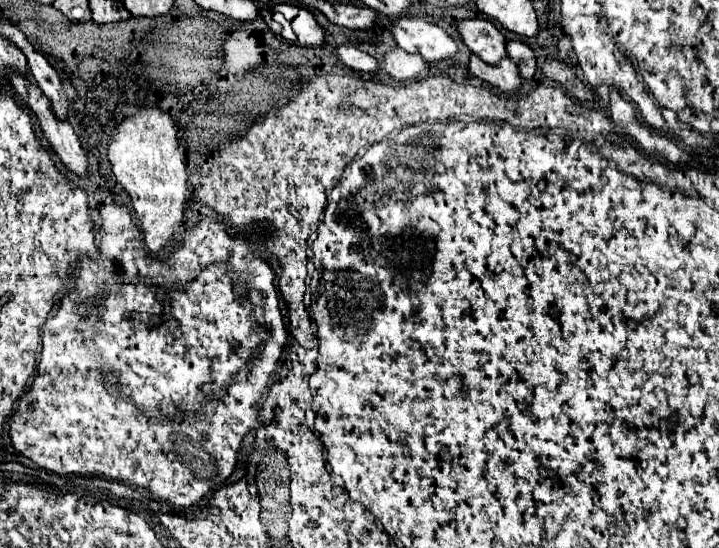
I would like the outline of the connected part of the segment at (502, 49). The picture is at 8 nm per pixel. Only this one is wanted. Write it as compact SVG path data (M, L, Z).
M466 19L460 21L458 31L468 45L468 49L482 61L496 65L506 59L506 37L496 29L492 21L486 19Z

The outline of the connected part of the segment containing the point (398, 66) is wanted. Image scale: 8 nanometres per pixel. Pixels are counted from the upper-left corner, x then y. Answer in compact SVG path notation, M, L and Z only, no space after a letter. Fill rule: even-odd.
M394 49L384 57L384 69L396 81L408 81L408 79L418 79L426 75L426 71L430 69L430 63L426 63L420 55L410 55L402 49Z

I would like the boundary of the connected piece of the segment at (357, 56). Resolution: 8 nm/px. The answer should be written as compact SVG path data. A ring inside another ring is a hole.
M352 45L338 47L336 55L338 55L338 59L342 63L346 63L348 67L352 67L356 71L378 71L378 67L380 67L380 63L372 55L360 51L360 49L352 47Z

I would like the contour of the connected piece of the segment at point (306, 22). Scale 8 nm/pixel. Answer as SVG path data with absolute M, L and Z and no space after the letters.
M306 9L298 11L298 15L292 19L292 27L298 37L298 45L322 47L326 43L326 31L318 25L314 15Z

